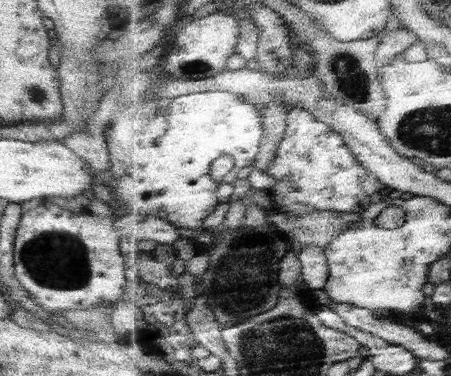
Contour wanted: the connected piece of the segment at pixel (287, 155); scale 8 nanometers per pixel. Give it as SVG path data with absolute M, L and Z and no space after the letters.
M301 107L289 108L287 124L277 158L267 169L278 181L278 185L270 191L272 202L279 208L280 214L302 216L317 210L360 215L366 212L373 205L370 195L362 187L368 170L347 146L342 135Z

